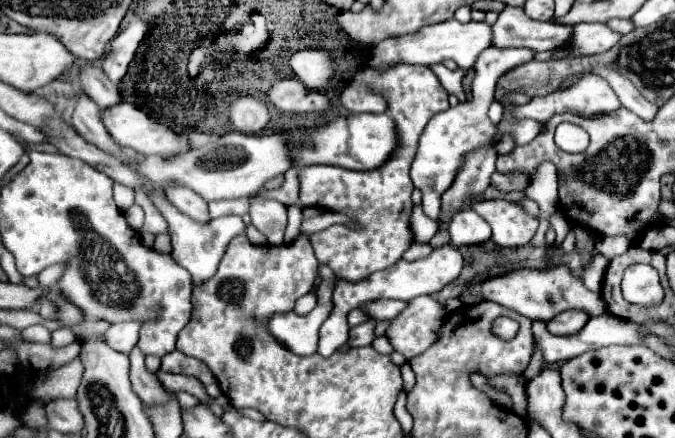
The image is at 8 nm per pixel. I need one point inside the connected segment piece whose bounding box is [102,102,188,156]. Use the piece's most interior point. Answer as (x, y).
(130, 127)

